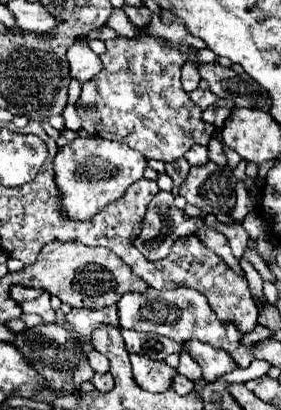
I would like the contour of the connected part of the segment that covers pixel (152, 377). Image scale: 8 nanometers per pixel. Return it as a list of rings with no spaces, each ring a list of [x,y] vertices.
[[[129,355],[133,365],[133,377],[139,387],[151,393],[163,393],[171,389],[177,369],[169,367],[165,361],[151,361],[149,357]]]

